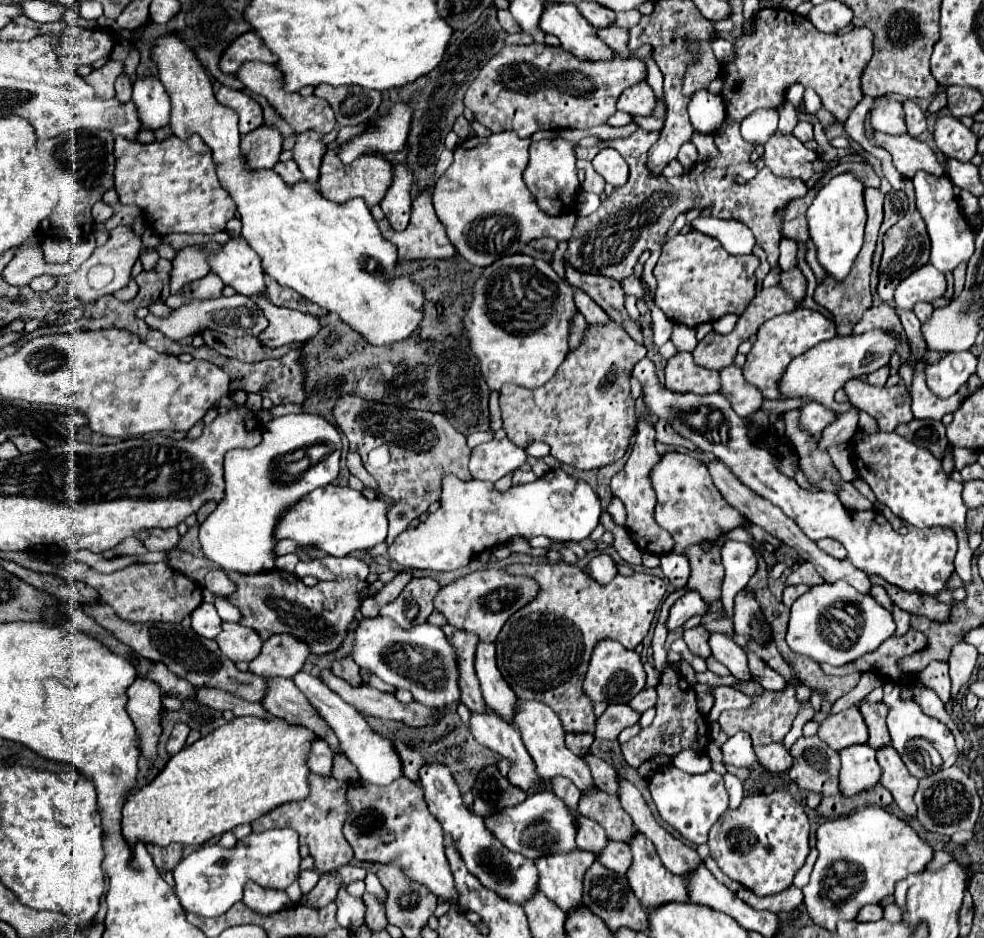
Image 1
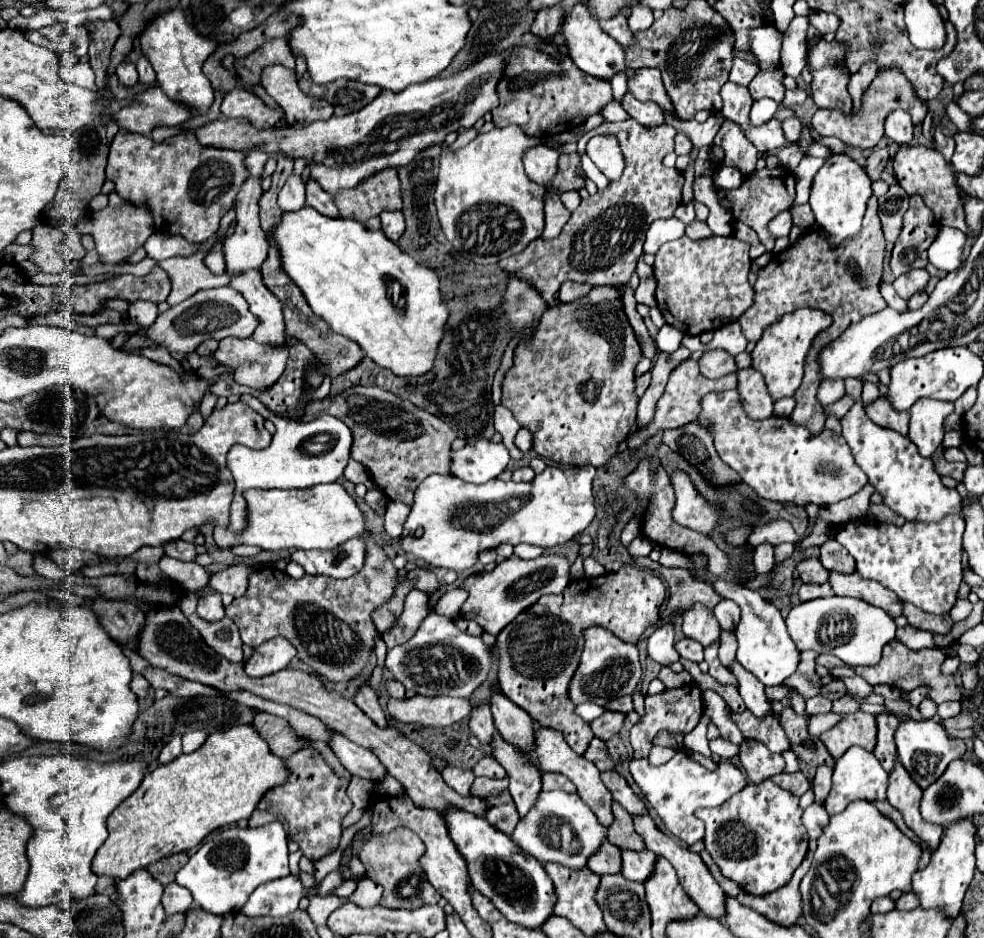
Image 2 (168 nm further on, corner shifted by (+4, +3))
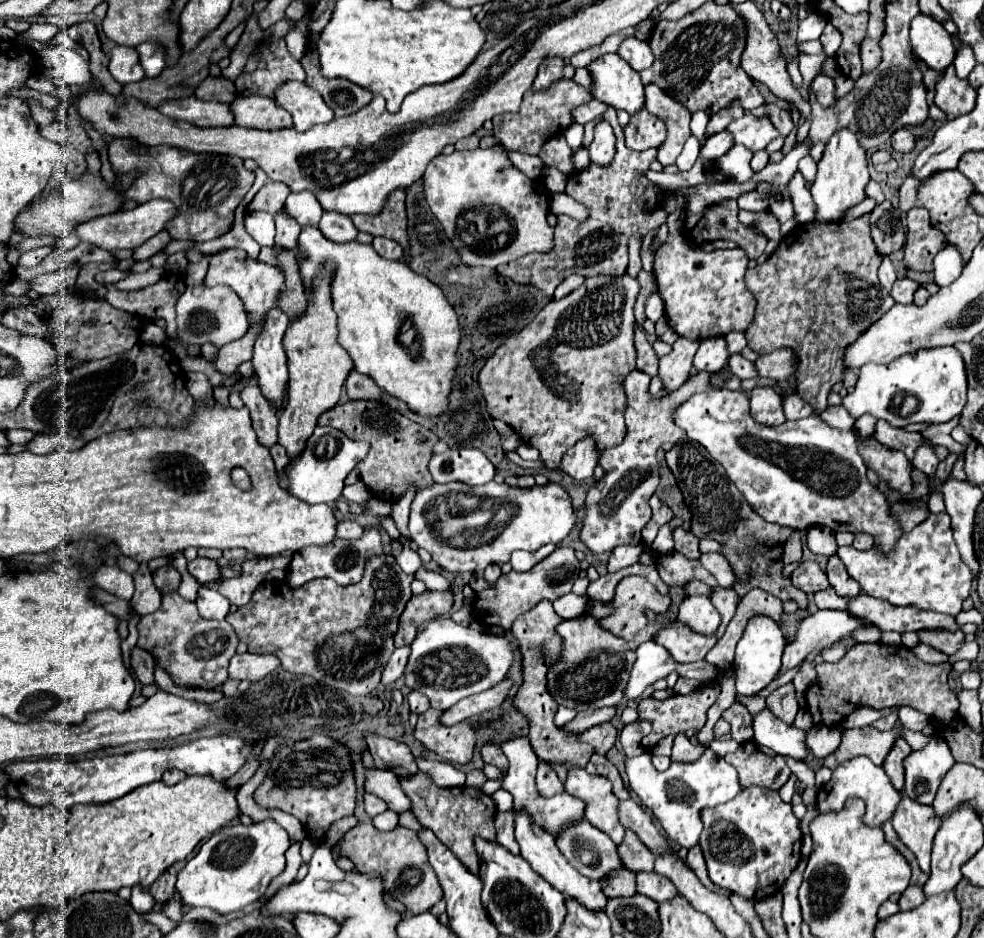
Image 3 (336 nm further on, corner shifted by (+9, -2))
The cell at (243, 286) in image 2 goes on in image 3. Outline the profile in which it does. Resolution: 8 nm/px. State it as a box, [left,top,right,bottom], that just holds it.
[253,308,289,410]

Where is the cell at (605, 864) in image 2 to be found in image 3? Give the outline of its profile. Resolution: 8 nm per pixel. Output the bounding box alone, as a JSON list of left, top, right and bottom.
[601,868,637,898]

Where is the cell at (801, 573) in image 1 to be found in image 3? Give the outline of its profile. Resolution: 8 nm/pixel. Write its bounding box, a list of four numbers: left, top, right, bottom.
[791,560,829,594]

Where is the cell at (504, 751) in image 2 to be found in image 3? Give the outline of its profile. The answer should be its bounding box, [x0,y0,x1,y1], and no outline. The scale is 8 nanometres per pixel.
[515,812,609,910]

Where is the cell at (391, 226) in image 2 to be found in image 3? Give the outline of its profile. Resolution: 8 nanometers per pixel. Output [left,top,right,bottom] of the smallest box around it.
[373,236,403,260]

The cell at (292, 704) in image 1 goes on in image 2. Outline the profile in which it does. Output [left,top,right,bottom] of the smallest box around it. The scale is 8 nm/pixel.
[328,731,386,781]

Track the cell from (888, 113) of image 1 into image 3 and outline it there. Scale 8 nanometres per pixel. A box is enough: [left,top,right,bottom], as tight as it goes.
[891,130,915,154]

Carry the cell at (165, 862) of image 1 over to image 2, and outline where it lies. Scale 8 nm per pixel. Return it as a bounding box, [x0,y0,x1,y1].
[148,851,188,885]

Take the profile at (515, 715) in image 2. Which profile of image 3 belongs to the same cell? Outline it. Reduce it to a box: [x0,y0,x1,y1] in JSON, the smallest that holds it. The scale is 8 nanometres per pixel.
[482,738,583,836]

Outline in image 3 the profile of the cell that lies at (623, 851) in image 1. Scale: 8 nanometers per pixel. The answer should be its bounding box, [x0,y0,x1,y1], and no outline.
[637,872,679,902]

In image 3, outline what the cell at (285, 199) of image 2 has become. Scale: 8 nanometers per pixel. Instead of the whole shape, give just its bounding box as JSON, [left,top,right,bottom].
[275,210,301,250]

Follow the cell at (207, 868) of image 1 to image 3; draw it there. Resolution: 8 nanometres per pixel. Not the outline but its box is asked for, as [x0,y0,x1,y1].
[177,818,291,914]

